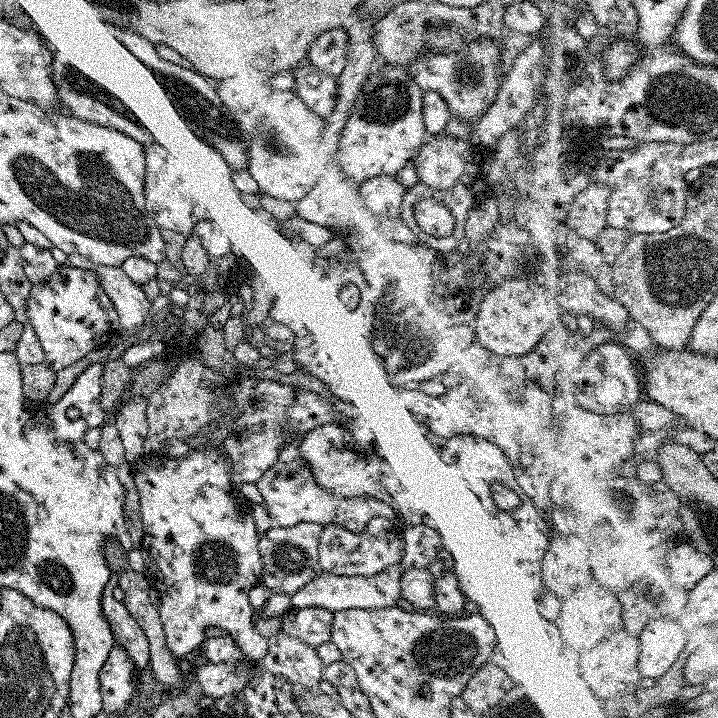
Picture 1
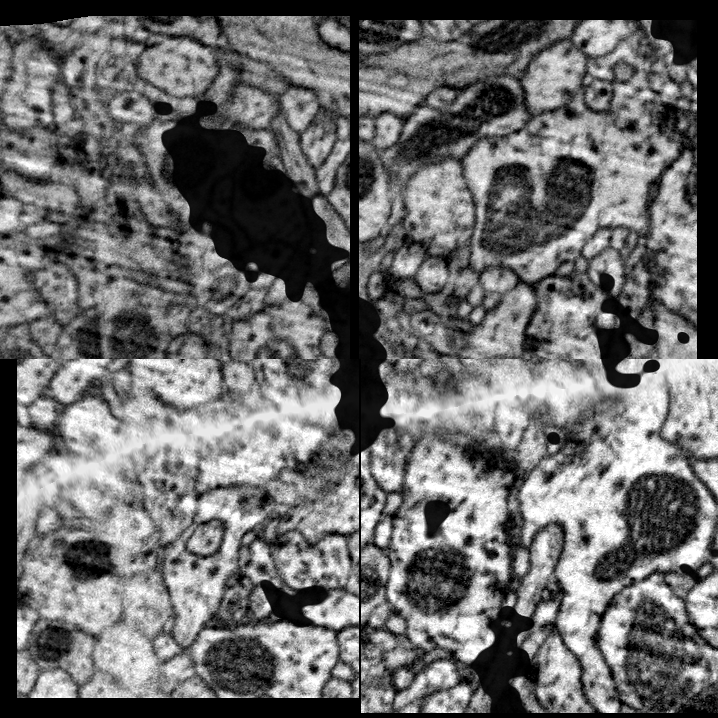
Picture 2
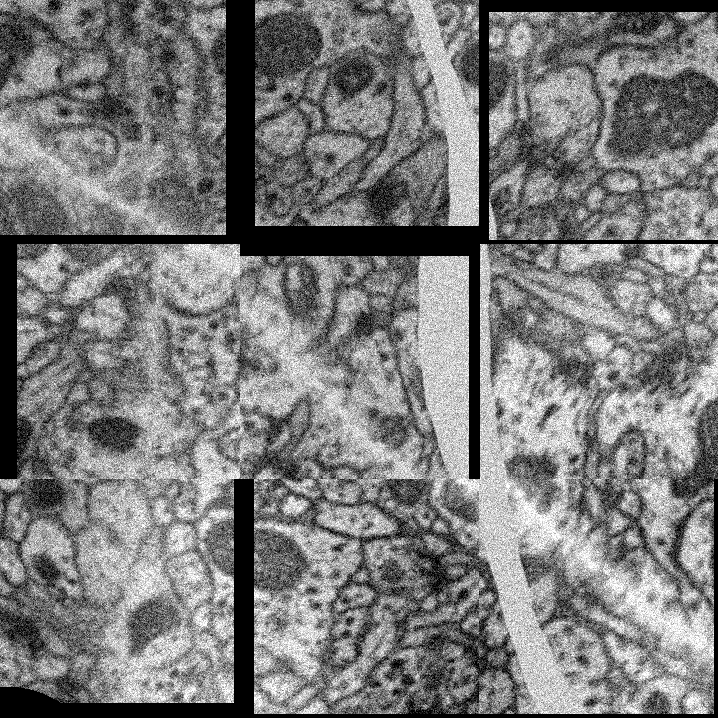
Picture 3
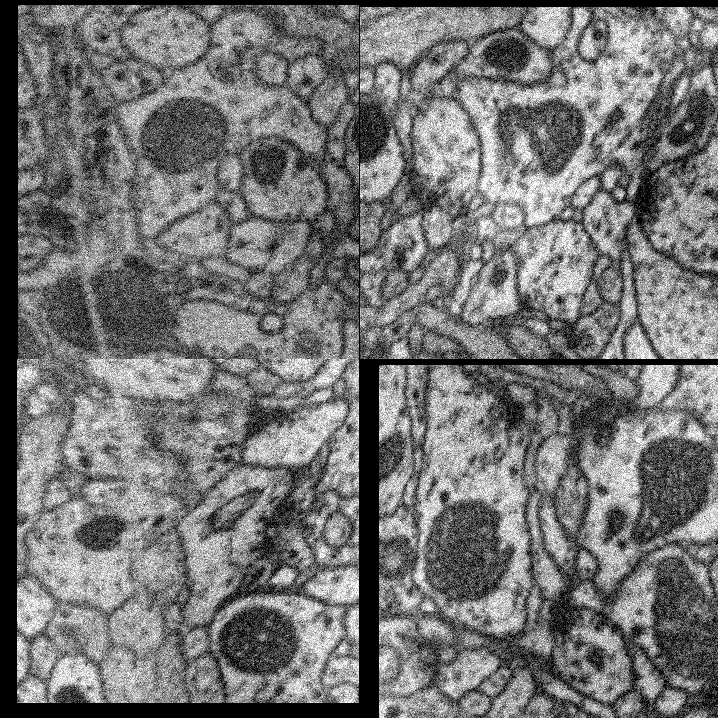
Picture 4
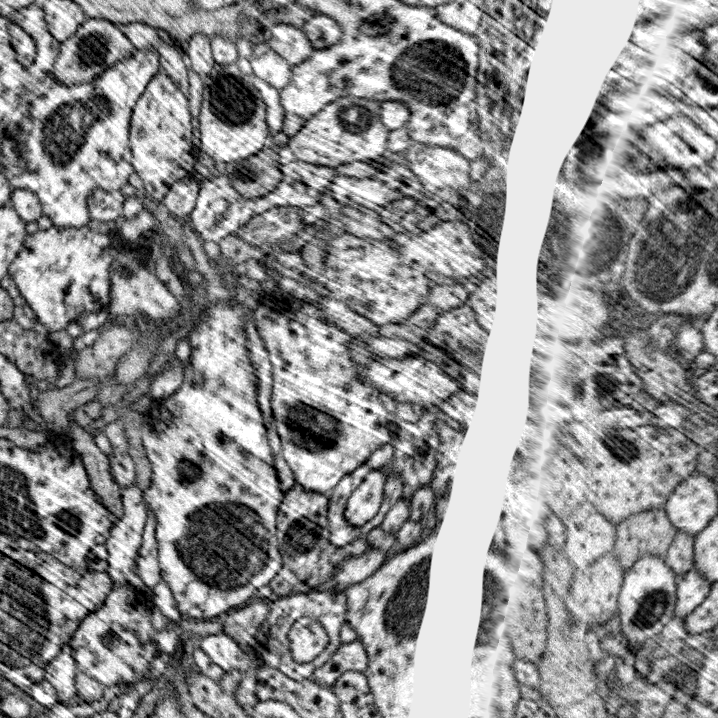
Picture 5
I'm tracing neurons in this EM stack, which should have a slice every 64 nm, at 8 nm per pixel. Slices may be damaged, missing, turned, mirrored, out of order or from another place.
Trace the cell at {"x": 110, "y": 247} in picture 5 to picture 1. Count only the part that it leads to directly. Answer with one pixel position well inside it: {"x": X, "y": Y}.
{"x": 72, "y": 315}

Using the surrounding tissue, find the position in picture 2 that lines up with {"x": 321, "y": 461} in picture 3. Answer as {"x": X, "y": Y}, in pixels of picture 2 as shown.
{"x": 309, "y": 528}

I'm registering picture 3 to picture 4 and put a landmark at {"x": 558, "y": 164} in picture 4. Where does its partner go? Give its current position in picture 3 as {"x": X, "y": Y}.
{"x": 687, "y": 133}

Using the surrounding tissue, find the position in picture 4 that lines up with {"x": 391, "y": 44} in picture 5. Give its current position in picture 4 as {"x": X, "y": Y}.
{"x": 220, "y": 94}

